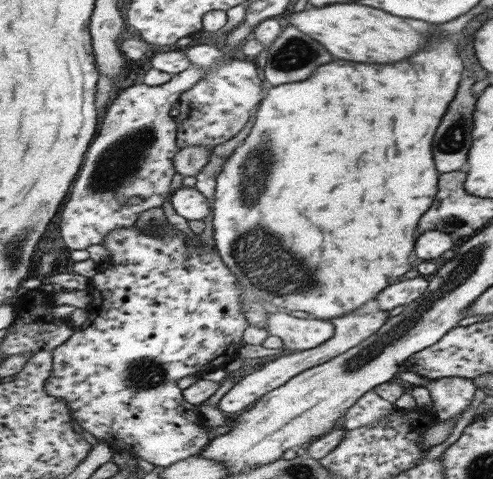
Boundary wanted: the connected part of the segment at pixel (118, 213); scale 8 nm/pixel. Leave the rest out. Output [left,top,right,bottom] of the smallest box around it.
[60,66,207,250]

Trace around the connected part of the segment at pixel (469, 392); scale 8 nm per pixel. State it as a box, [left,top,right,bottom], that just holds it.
[425,377,475,425]

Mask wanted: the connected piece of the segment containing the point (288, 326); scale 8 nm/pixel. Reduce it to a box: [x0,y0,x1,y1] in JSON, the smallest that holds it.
[267,312,333,351]

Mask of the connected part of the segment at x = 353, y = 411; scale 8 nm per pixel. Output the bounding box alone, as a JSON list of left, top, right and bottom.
[341,390,395,430]

